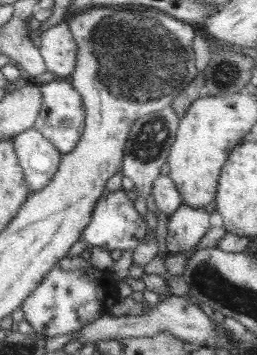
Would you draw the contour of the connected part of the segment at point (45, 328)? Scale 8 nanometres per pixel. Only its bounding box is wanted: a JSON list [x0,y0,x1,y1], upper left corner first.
[22,255,119,337]

